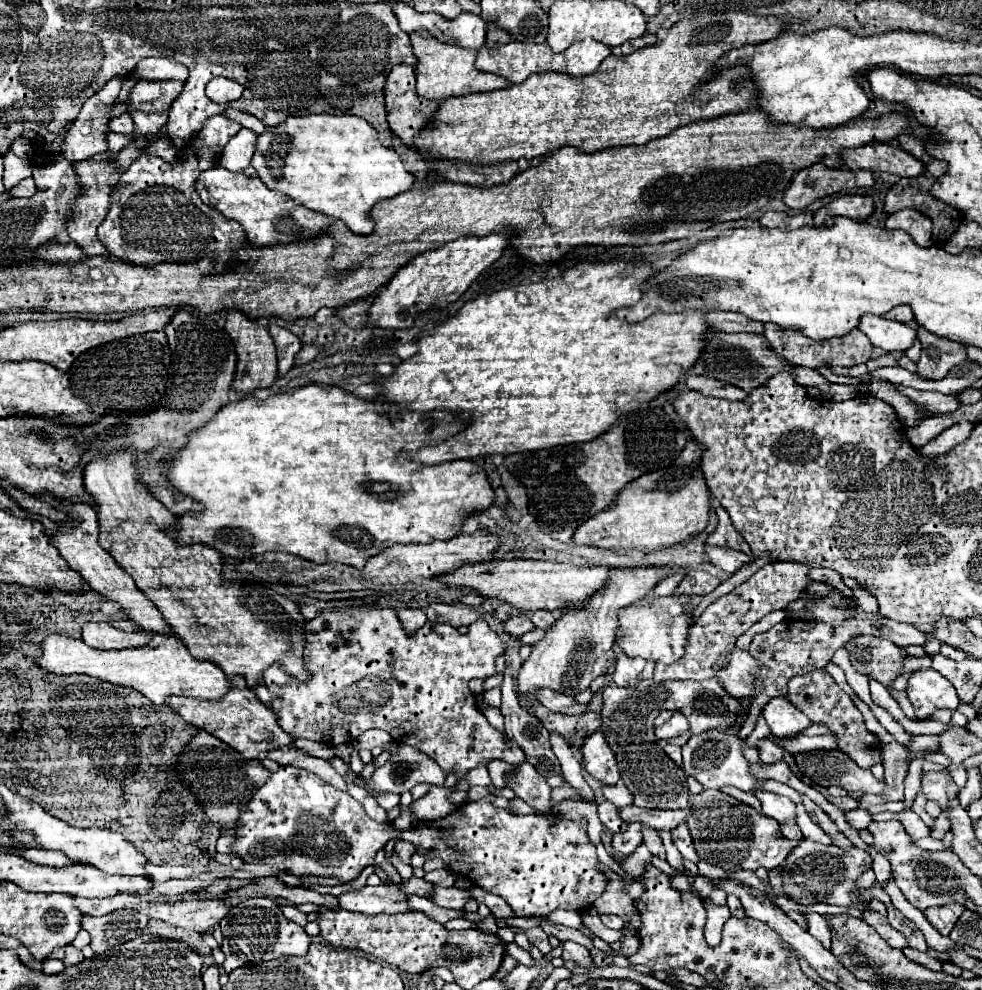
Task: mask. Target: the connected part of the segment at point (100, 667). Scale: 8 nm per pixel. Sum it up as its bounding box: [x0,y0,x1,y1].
[37,634,231,704]

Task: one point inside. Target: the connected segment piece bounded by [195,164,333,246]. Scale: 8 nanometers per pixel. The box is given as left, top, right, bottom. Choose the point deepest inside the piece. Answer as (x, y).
(268, 218)

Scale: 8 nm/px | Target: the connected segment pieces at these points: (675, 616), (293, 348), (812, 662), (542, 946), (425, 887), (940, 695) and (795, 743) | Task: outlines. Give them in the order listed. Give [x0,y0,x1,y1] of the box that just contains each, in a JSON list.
[[617,596,693,664],[269,322,301,378],[749,614,925,712],[509,926,551,956],[399,878,435,900],[907,668,960,720],[773,724,837,754]]

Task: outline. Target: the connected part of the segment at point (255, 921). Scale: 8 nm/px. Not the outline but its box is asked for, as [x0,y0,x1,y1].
[219,906,311,974]

